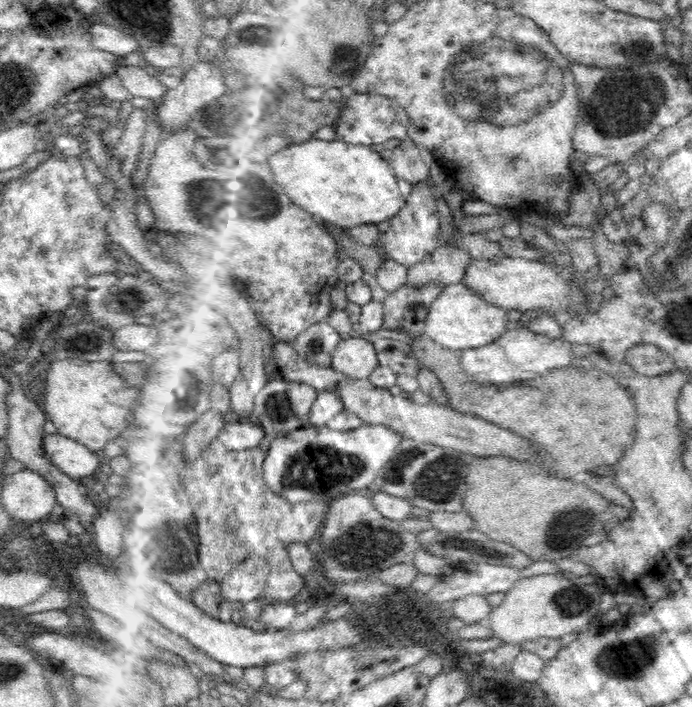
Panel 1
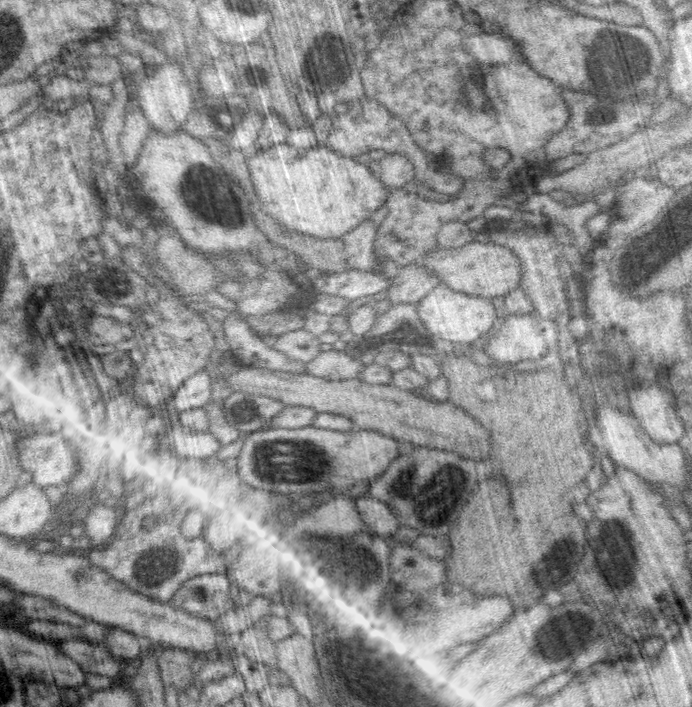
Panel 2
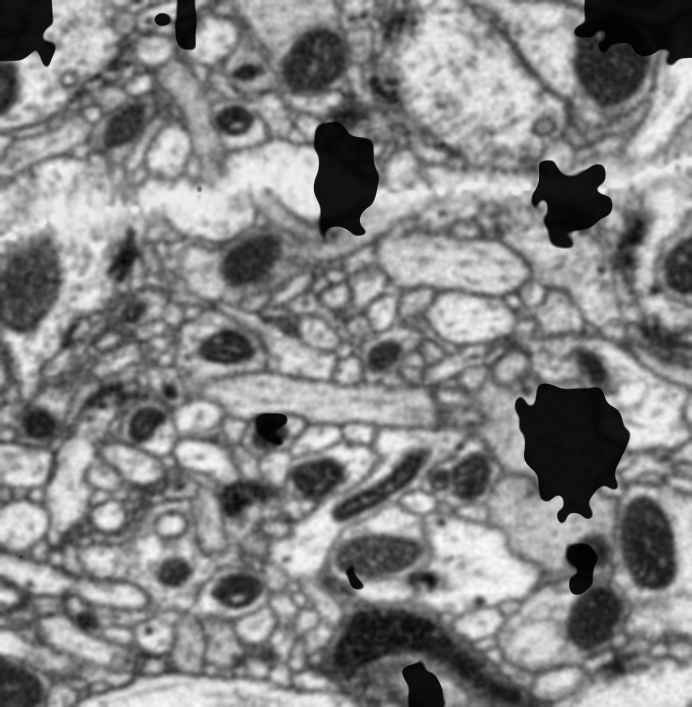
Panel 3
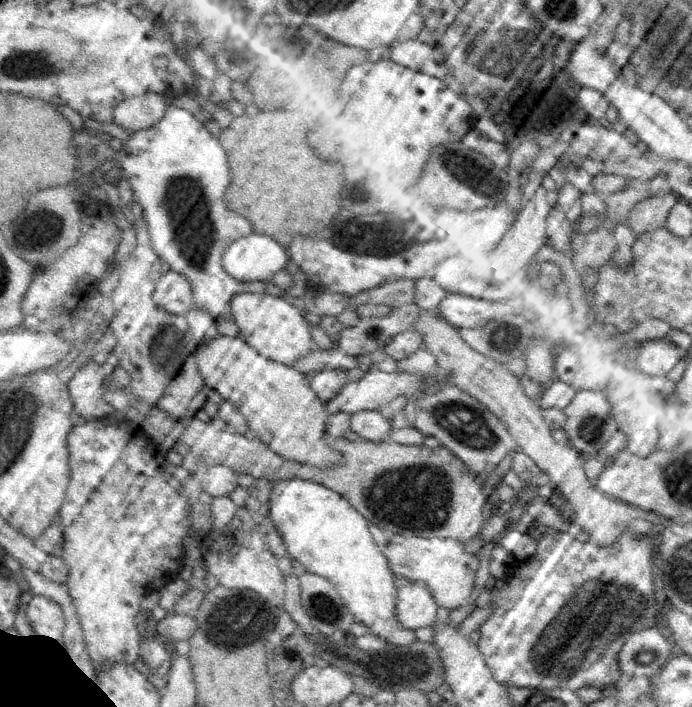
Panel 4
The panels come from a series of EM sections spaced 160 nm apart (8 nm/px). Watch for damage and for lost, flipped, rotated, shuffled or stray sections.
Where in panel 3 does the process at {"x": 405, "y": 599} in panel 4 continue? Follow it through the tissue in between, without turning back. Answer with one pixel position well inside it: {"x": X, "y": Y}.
{"x": 168, "y": 152}

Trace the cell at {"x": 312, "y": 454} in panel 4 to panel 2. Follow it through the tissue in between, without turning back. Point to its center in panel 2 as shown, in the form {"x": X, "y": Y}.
{"x": 485, "y": 269}

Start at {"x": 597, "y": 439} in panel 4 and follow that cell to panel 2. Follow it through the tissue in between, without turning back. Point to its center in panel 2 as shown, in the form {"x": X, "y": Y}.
{"x": 125, "y": 421}

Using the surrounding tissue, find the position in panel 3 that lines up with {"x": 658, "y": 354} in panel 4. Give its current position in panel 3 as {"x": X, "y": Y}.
{"x": 106, "y": 516}

